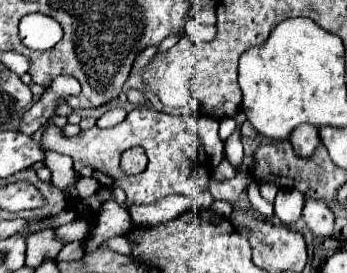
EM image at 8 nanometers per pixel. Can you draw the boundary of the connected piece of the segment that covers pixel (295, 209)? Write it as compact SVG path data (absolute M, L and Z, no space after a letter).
M279 190L275 198L275 216L283 224L293 224L301 218L305 198L299 190Z

